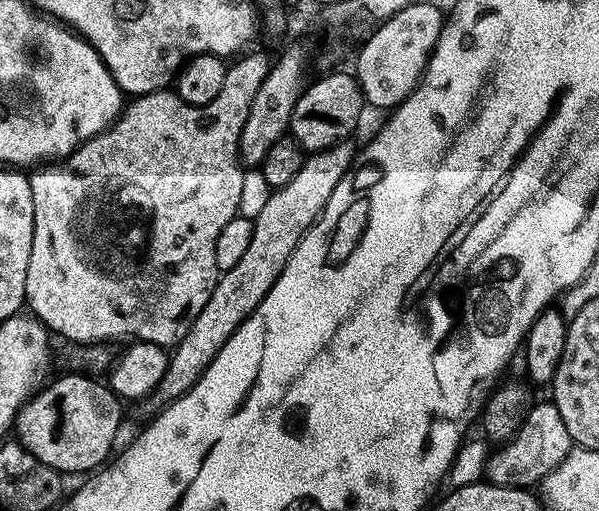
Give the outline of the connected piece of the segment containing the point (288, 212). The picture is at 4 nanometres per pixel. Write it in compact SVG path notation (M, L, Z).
M347 142L333 143L323 151L311 152L305 158L304 164L286 181L286 185L275 188L269 194L266 205L256 215L252 225L250 246L246 253L238 260L234 269L223 272L217 278L214 285L214 293L210 293L210 301L198 313L198 317L190 325L186 337L176 344L167 360L164 376L157 384L150 401L153 408L160 409L172 402L187 391L202 377L202 373L214 361L218 349L226 345L226 341L240 328L240 324L252 314L270 293L274 281L282 273L282 269L288 264L288 259L294 253L294 249L300 244L300 238L305 235L308 228L320 218L330 193L342 181L354 158L353 148L348 148Z

